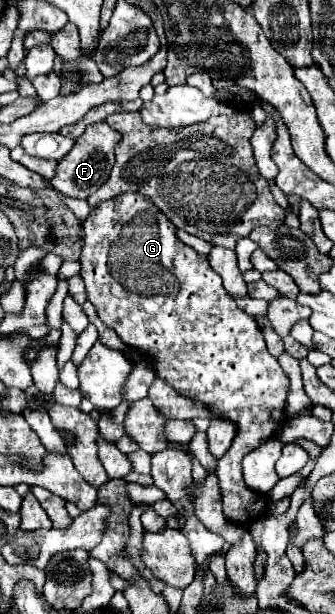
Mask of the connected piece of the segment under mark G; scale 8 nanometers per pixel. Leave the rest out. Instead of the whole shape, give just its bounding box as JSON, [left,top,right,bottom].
[81,193,289,523]

